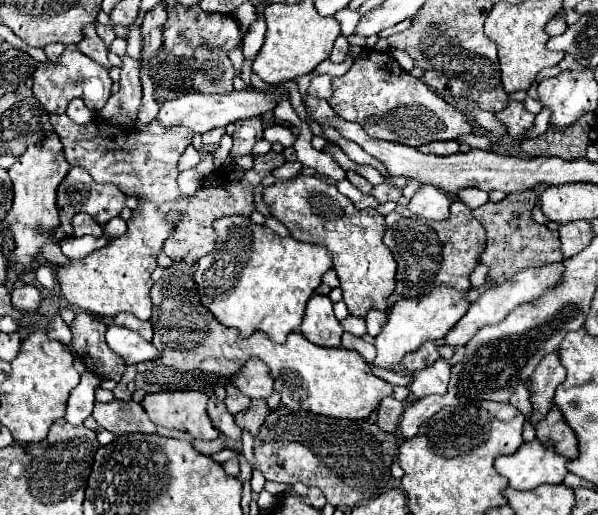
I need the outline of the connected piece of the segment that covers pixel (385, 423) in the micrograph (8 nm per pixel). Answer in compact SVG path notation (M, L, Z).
M384 397L378 409L378 427L388 433L396 433L400 425L400 417L404 413L404 403L394 397Z

